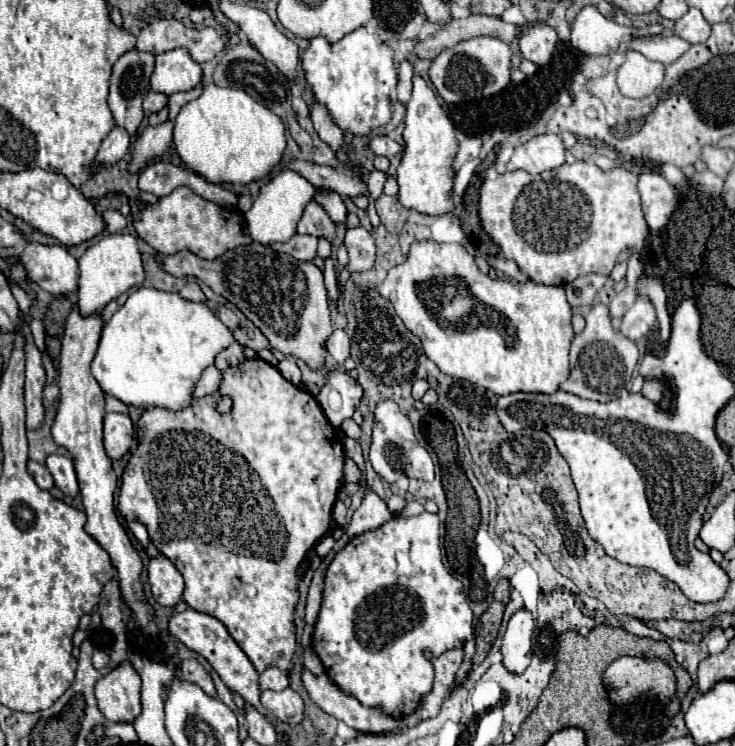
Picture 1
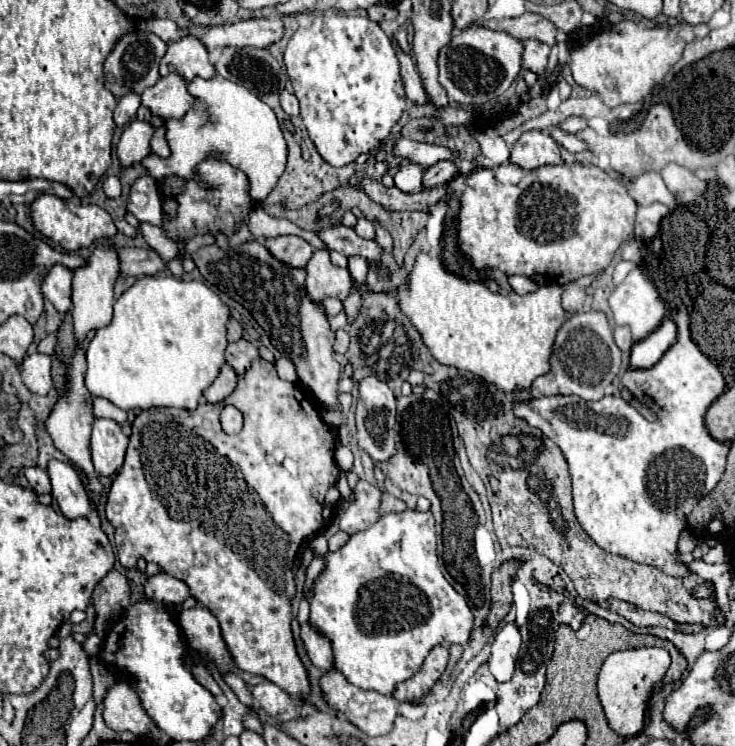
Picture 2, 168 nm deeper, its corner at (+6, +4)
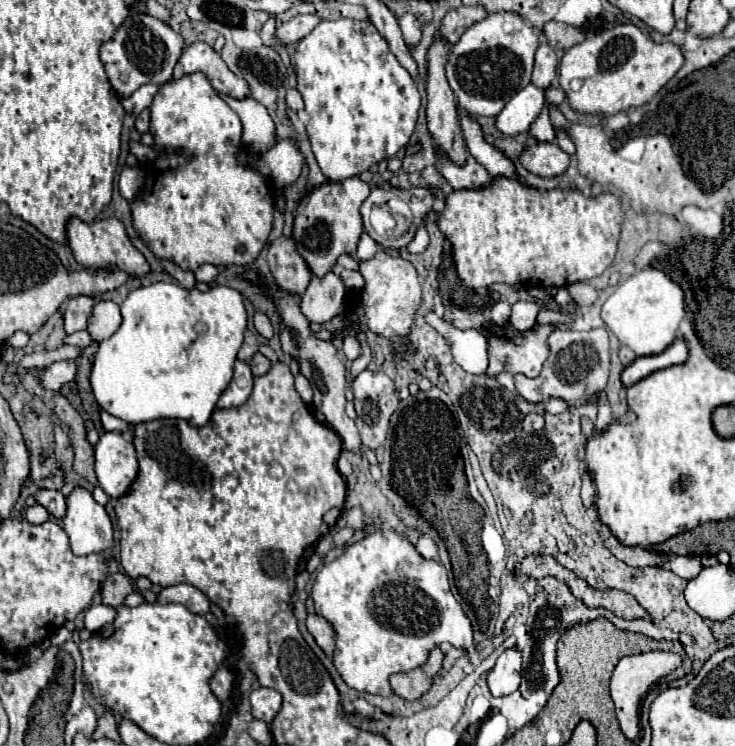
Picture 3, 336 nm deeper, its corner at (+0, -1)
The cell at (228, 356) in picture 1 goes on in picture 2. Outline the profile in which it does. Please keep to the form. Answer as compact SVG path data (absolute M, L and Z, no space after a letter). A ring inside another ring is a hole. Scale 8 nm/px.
M242 338L240 342L230 342L224 356L226 356L226 364L232 366L236 374L242 374L250 368L252 360L258 356L258 348Z

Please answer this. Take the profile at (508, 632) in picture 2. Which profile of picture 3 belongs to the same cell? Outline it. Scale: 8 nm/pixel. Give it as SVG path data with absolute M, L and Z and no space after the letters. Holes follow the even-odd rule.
M506 649L502 657L496 661L494 669L488 673L486 683L494 697L510 695L520 685L520 663L522 655L516 649Z

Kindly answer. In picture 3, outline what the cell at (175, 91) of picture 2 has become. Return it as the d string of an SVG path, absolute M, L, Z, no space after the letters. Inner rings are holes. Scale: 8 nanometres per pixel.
M190 73L184 75L182 79L176 79L174 83L166 83L162 85L162 89L158 91L158 95L154 97L152 105L150 105L150 133L154 135L154 149L158 151L156 159L154 159L154 169L156 175L146 177L142 191L130 201L132 207L132 225L138 231L140 239L144 241L144 245L154 253L154 257L158 259L166 259L174 265L178 265L184 271L194 271L204 263L212 263L216 267L226 267L226 265L252 265L256 261L256 257L260 255L262 247L266 245L266 239L270 235L272 229L272 215L274 215L274 189L268 177L264 177L258 169L254 169L252 165L242 165L238 163L238 153L242 149L242 123L238 119L238 115L228 107L228 103L218 95L218 91L212 87L210 79L204 73Z

